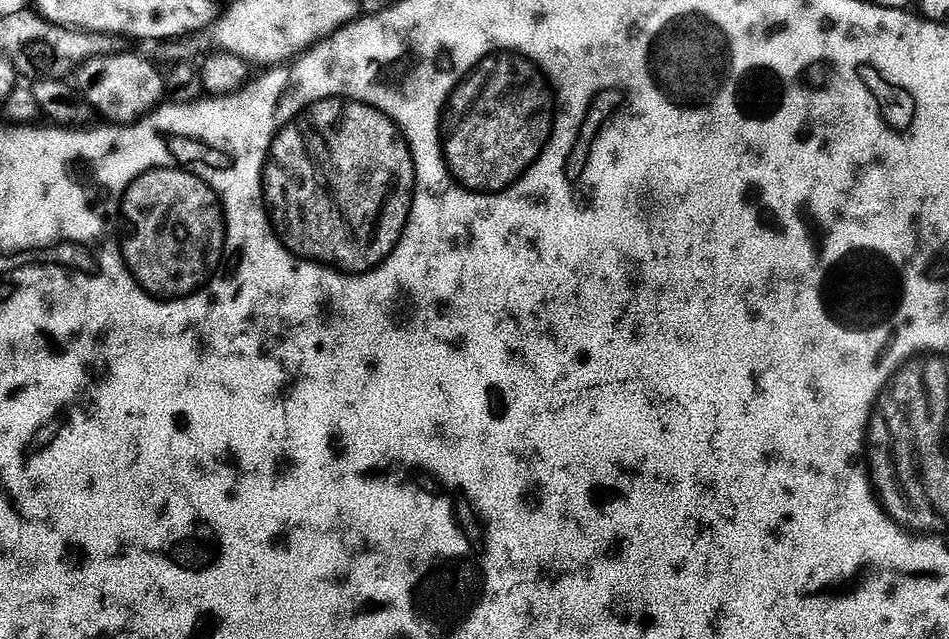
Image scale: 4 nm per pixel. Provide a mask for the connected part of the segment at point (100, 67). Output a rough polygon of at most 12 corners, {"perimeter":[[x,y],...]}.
{"perimeter":[[130,52],[83,67],[87,103],[127,126],[153,111],[166,80]]}

